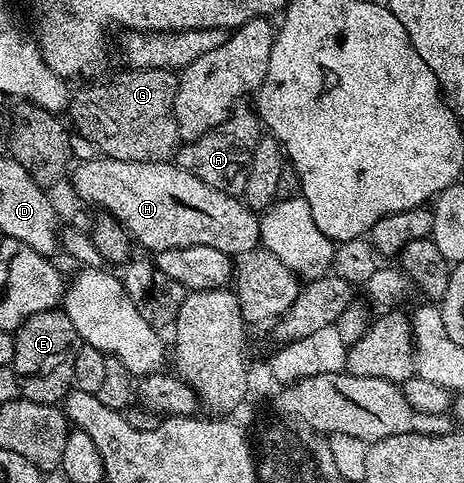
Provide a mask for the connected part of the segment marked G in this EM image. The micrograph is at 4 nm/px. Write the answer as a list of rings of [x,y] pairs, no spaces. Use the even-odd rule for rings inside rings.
[[[165,69],[124,70],[124,75],[115,75],[108,83],[95,81],[83,85],[71,96],[69,116],[74,130],[81,137],[88,138],[100,156],[117,161],[145,161],[146,163],[166,163],[174,160],[180,146],[179,130],[175,120],[175,94],[179,75]]]

